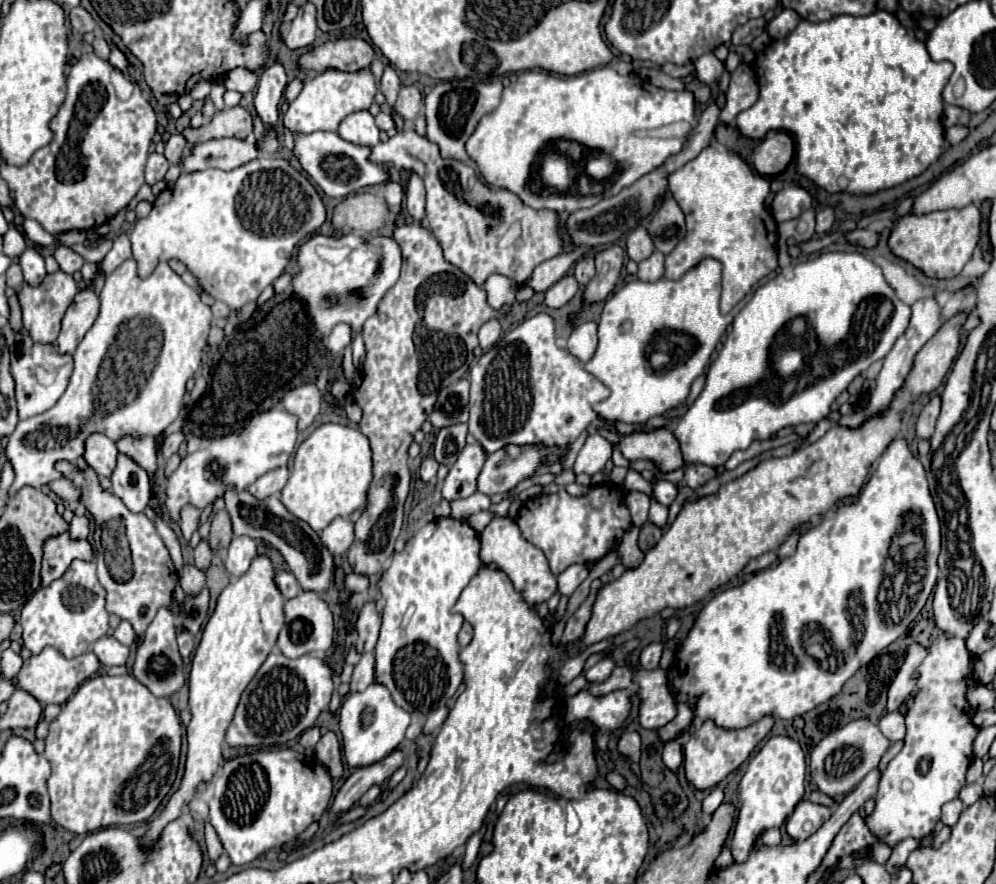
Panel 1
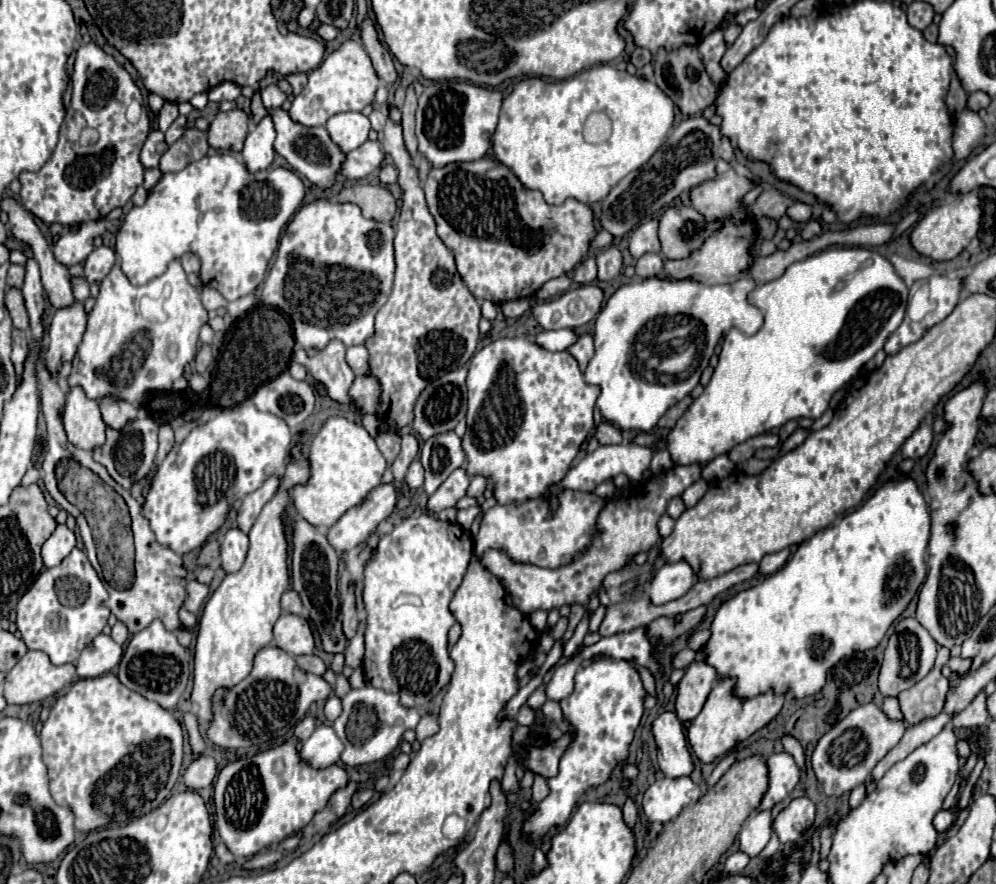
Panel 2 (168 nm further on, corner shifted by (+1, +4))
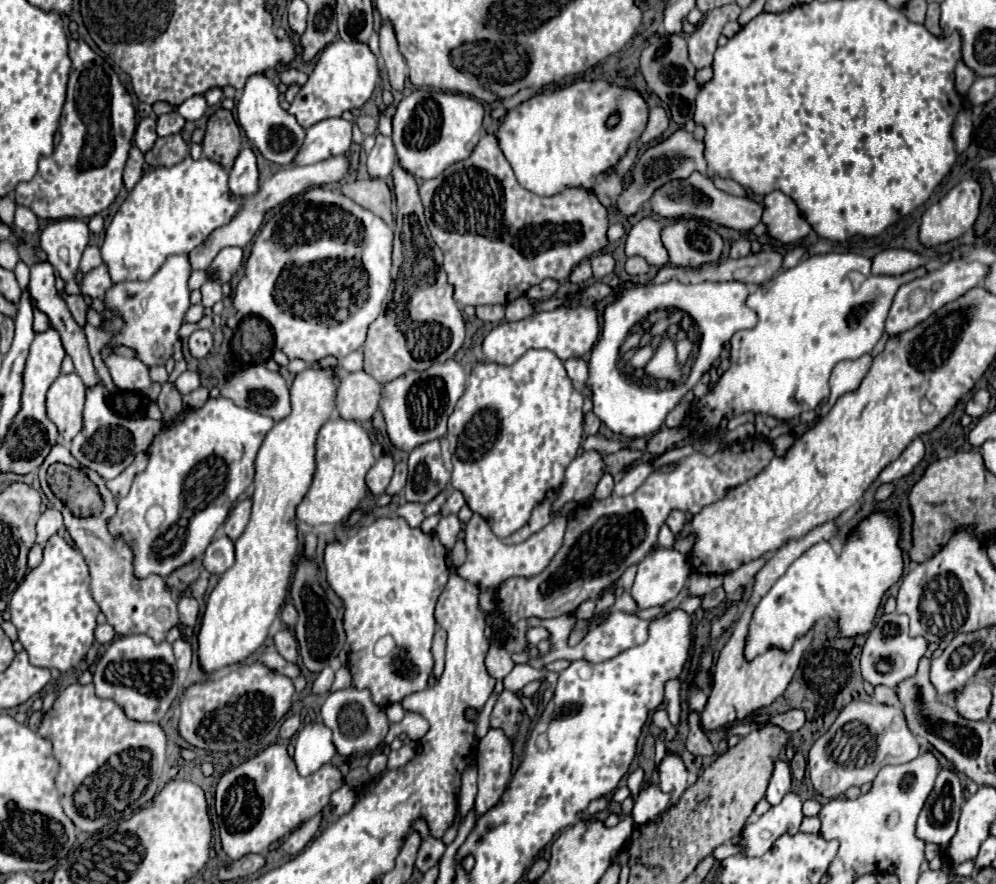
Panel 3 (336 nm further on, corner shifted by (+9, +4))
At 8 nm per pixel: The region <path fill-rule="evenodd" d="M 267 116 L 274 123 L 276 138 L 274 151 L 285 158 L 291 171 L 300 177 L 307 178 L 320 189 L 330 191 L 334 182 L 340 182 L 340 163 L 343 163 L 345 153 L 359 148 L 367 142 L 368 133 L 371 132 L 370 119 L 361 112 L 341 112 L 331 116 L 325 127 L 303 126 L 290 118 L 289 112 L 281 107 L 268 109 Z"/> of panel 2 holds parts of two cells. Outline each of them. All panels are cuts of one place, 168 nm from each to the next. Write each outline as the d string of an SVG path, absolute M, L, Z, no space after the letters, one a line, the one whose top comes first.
M281 107L268 109L267 116L274 123L276 138L274 139L274 151L285 158L291 171L295 171L300 177L307 178L320 189L330 191L334 182L340 182L340 163L343 163L345 153L339 150L332 142L325 127L303 126L290 118L289 112Z
M341 112L331 116L325 128L332 142L342 153L351 152L367 142L371 132L370 119L361 112Z

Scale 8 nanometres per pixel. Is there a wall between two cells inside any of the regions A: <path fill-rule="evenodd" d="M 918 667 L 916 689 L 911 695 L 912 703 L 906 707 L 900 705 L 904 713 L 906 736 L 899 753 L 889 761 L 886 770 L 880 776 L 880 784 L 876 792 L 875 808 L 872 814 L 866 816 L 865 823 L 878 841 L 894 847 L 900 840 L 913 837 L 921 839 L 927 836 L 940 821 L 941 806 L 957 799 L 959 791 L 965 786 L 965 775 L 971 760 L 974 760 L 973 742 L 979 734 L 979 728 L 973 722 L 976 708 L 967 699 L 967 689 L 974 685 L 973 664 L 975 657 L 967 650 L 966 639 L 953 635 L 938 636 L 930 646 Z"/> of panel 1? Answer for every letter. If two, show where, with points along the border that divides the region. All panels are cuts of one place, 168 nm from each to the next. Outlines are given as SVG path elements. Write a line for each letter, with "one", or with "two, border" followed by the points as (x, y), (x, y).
A: one

